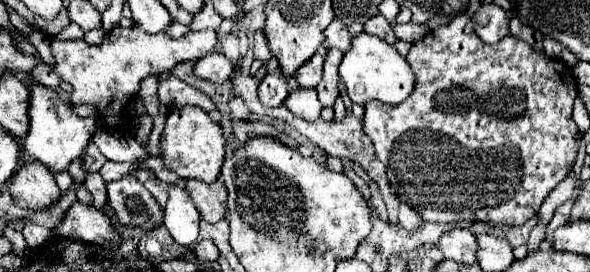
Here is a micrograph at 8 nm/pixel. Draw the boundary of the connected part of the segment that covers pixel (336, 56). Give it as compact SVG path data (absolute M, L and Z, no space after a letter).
M328 49L326 51L326 59L324 59L324 75L322 81L318 83L316 91L318 91L318 99L322 105L332 107L336 97L338 97L338 65L342 61L344 53L340 49Z

